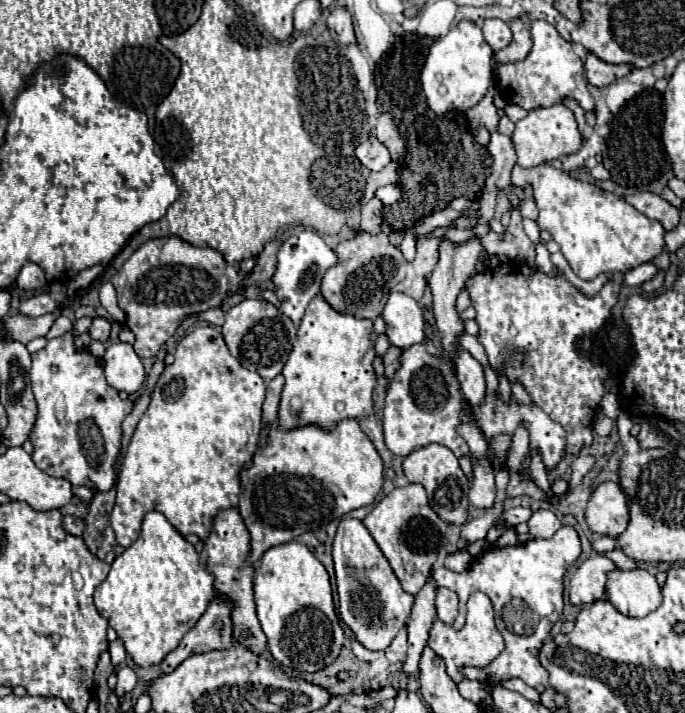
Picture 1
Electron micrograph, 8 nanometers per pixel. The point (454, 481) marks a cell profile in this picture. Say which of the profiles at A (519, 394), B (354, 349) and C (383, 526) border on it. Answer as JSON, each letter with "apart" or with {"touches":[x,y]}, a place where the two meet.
{"A":"apart","B":"apart","C":{"touches":[430,504]}}

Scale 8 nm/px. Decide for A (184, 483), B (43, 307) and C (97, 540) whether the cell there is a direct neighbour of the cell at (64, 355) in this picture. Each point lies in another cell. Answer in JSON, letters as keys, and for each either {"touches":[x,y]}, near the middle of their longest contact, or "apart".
{"A":{"touches":[118,469]},"B":"apart","C":{"touches":[104,491]}}

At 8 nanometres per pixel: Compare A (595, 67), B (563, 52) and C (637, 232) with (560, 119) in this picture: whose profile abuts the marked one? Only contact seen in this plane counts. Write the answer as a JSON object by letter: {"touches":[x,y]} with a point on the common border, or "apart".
{"A":"apart","B":{"touches":[544,106]},"C":{"touches":[527,167]}}

